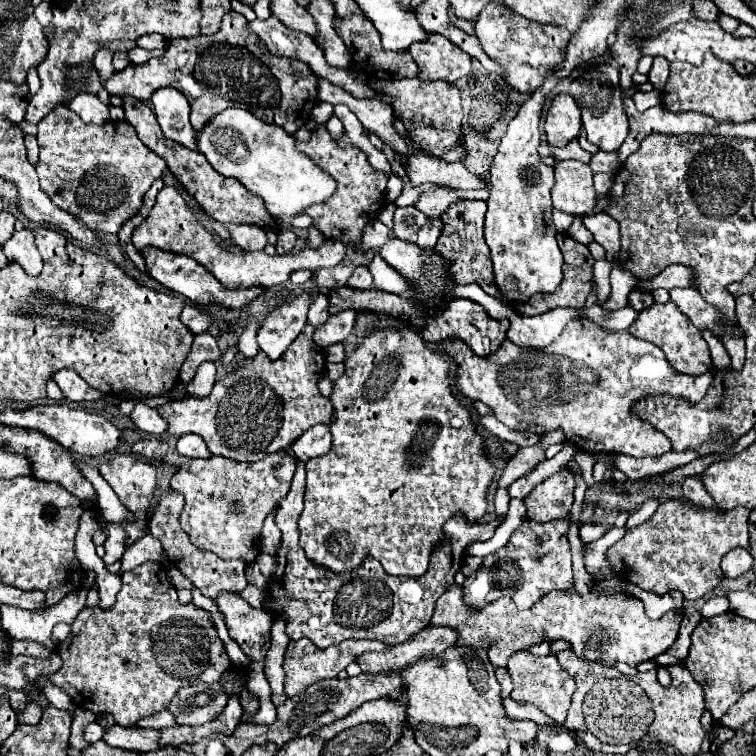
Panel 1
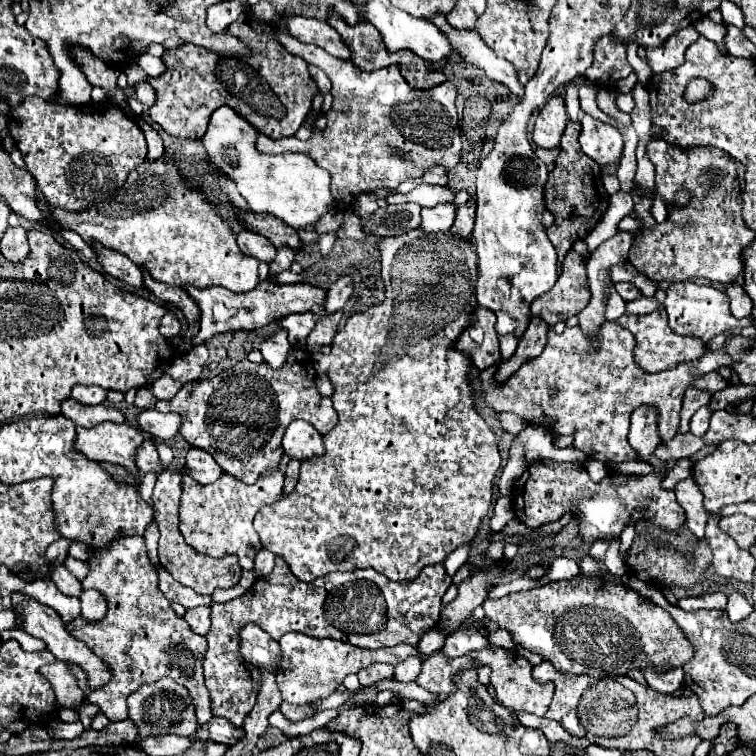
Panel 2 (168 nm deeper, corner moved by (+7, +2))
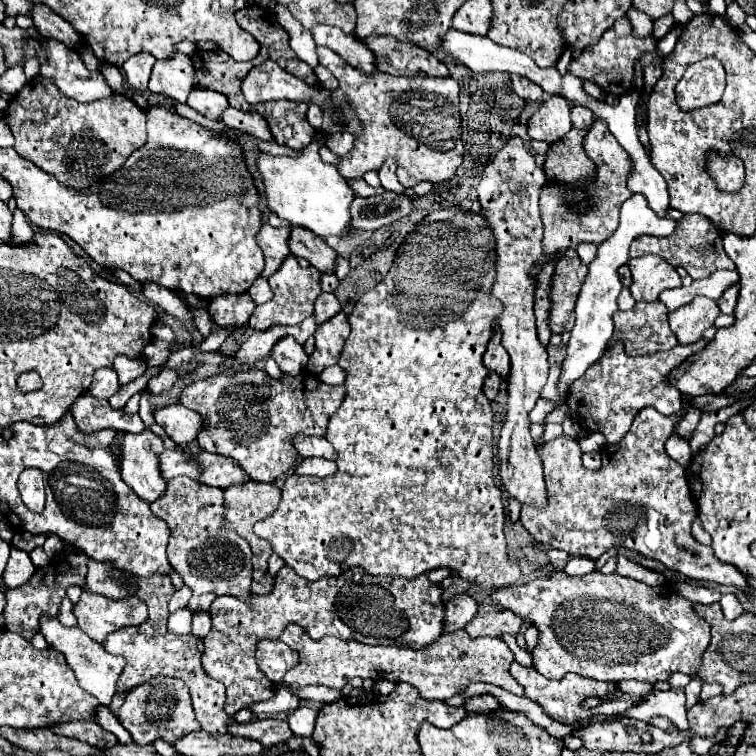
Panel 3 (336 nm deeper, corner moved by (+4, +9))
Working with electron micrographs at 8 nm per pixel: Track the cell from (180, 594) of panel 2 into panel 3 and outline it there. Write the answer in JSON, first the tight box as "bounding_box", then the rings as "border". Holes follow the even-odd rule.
{"bounding_box":[169,585,193,613],"border":[[[183,585],[181,589],[177,589],[177,591],[175,591],[175,595],[171,597],[169,611],[173,613],[173,611],[177,611],[177,609],[181,609],[181,607],[187,607],[187,603],[189,603],[191,595],[193,595],[193,591],[191,591],[187,585]]]}

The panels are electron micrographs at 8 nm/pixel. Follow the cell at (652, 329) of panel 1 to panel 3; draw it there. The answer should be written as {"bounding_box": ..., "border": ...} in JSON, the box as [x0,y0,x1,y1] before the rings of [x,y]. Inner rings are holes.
{"bounding_box":[613,301,679,357],"border":[[[659,301],[635,303],[635,307],[629,309],[629,311],[617,311],[615,313],[615,335],[613,335],[613,339],[621,339],[625,343],[625,351],[631,357],[669,351],[669,349],[677,347],[679,341],[673,335],[673,331],[669,329],[667,313],[669,313],[667,307],[663,303],[659,303]]]}

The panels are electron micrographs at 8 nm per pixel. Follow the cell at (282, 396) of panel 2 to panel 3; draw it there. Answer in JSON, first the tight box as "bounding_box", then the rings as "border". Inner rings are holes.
{"bounding_box":[179,367,345,481],"border":[[[255,367],[237,373],[219,373],[183,387],[179,403],[197,411],[203,419],[197,435],[201,449],[235,459],[253,481],[275,481],[299,457],[291,445],[291,437],[295,433],[323,437],[329,417],[345,395],[345,387],[307,389],[303,379],[315,379],[315,375],[301,371],[299,377],[285,373],[281,379],[273,379],[267,371]]]}

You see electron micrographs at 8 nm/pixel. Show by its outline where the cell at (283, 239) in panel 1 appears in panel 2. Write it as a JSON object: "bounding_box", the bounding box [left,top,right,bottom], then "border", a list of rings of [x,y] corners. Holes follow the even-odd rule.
{"bounding_box":[268,246,294,282],"border":[[[288,246],[278,248],[276,260],[270,264],[270,276],[268,276],[268,280],[274,282],[274,278],[276,278],[282,270],[288,270],[288,268],[292,266],[292,262],[294,262],[294,250],[288,248]]]}

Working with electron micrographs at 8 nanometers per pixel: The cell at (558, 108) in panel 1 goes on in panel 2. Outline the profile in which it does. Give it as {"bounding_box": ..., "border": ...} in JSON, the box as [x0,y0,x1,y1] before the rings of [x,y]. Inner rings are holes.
{"bounding_box":[532,96,568,148],"border":[[[552,96],[536,116],[532,140],[540,148],[558,148],[558,142],[568,124],[566,104],[562,96]]]}

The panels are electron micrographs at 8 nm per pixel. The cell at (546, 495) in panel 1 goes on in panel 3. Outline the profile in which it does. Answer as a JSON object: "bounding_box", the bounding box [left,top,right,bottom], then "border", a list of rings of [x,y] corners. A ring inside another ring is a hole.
{"bounding_box":[519,393,747,589],"border":[[[685,393],[683,407],[673,417],[665,417],[653,407],[643,407],[621,443],[609,447],[609,455],[605,455],[599,471],[583,467],[581,449],[575,439],[561,435],[547,441],[539,449],[547,485],[547,505],[543,509],[523,507],[519,519],[523,527],[541,545],[563,549],[569,555],[597,559],[611,547],[625,547],[657,559],[689,579],[745,589],[747,579],[733,565],[715,561],[713,549],[693,539],[691,523],[697,517],[697,503],[691,495],[685,469],[673,461],[663,447],[691,407],[691,399],[693,397]]]}

